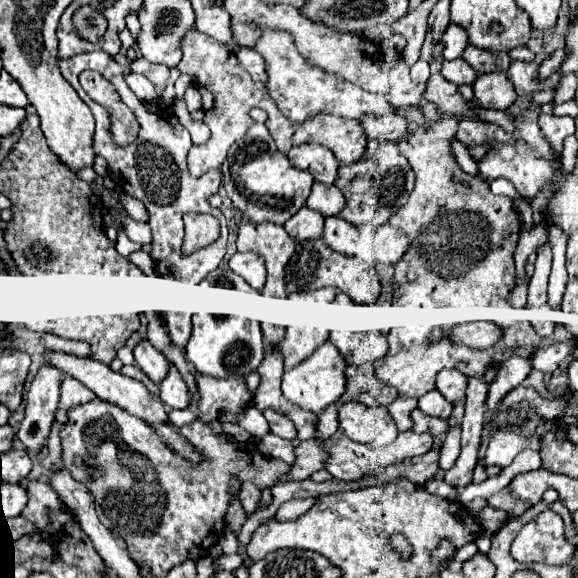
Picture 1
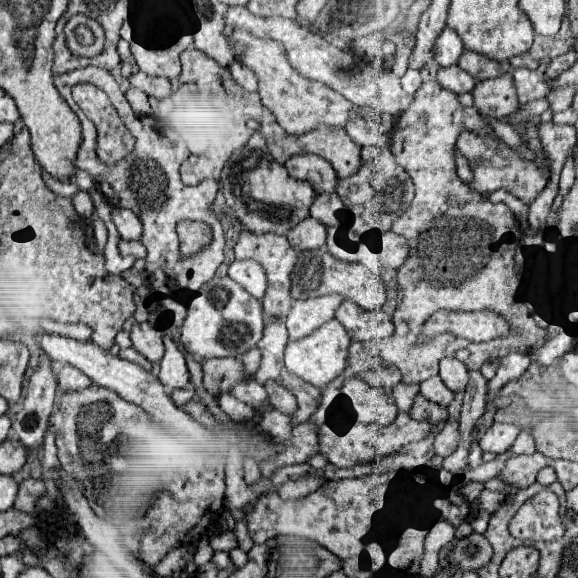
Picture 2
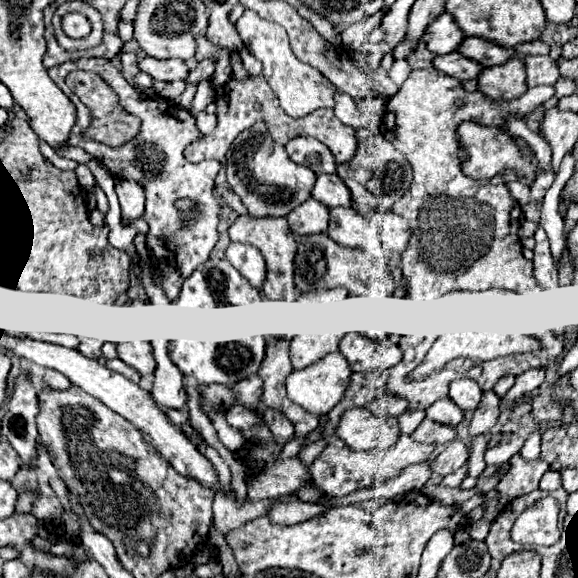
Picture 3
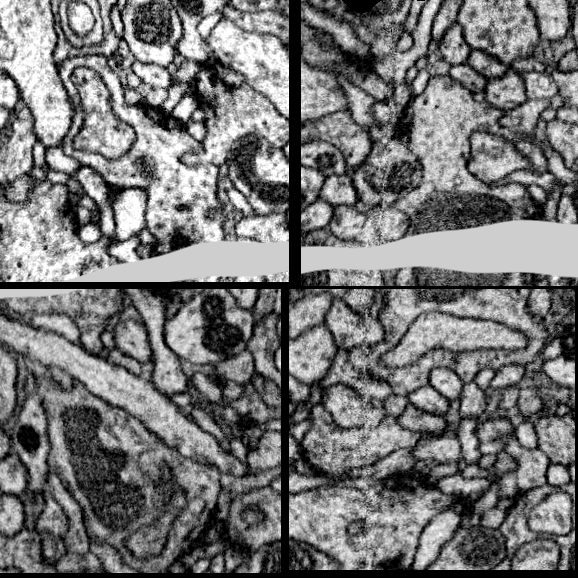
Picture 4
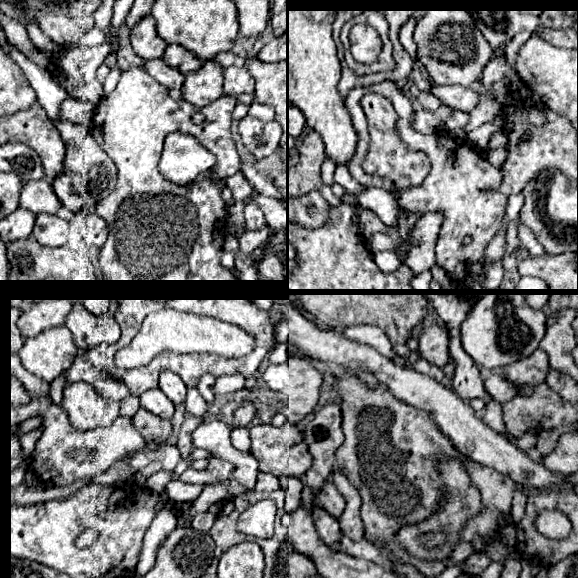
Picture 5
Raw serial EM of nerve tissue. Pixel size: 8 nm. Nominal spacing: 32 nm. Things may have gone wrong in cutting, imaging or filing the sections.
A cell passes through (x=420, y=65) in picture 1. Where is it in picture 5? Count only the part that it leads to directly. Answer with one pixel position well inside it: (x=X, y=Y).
(x=111, y=83)

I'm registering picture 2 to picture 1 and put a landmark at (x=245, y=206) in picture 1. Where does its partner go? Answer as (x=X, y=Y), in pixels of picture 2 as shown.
(x=245, y=214)

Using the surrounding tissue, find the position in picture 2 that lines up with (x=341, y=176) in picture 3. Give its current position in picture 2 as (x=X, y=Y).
(x=341, y=195)

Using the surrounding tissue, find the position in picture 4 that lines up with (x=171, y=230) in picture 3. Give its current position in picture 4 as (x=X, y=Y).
(x=178, y=234)

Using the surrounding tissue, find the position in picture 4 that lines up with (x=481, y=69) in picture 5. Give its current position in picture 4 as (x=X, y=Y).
(x=175, y=48)

